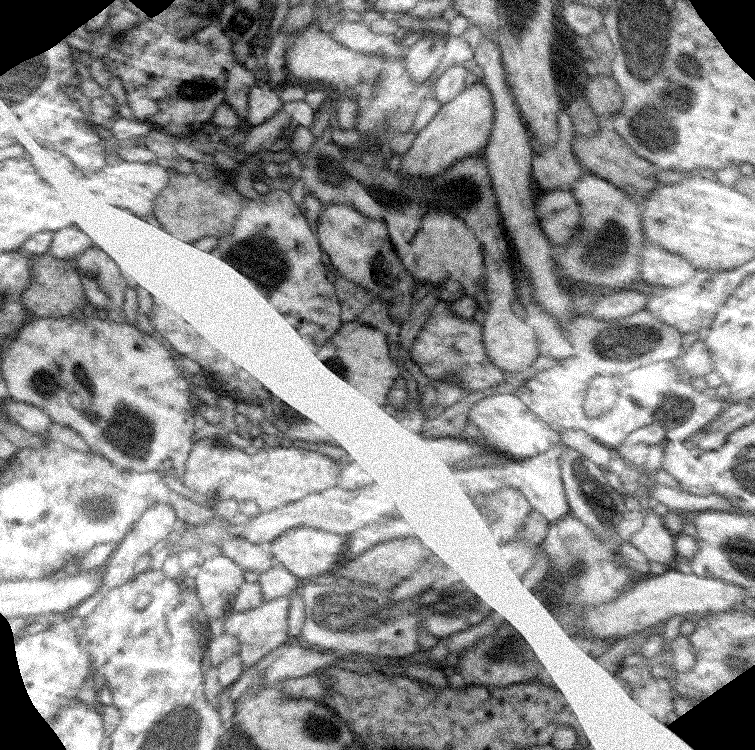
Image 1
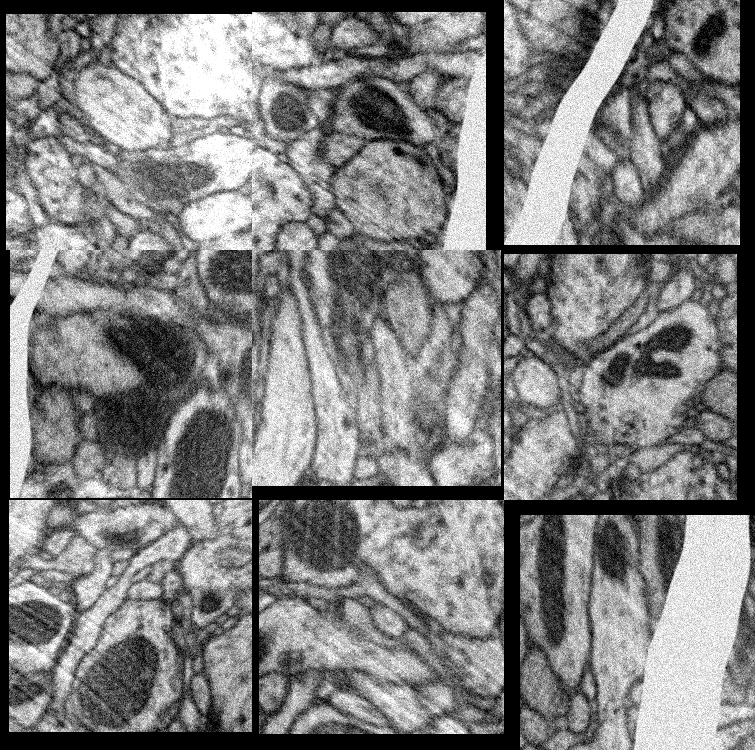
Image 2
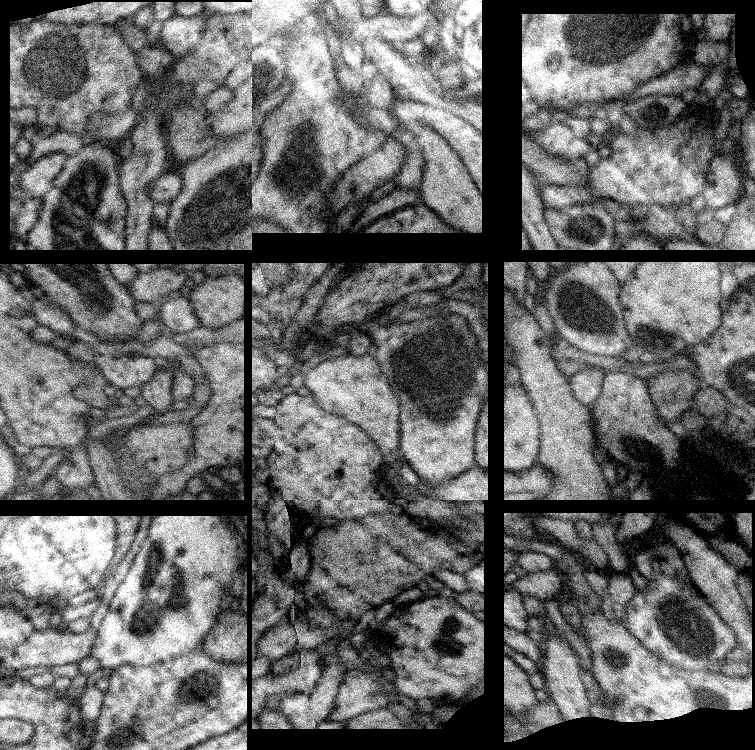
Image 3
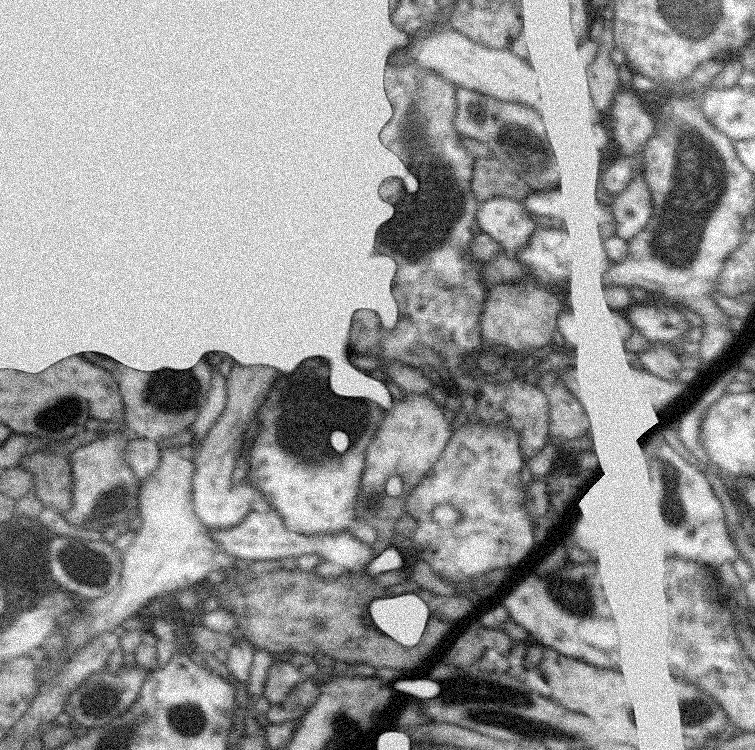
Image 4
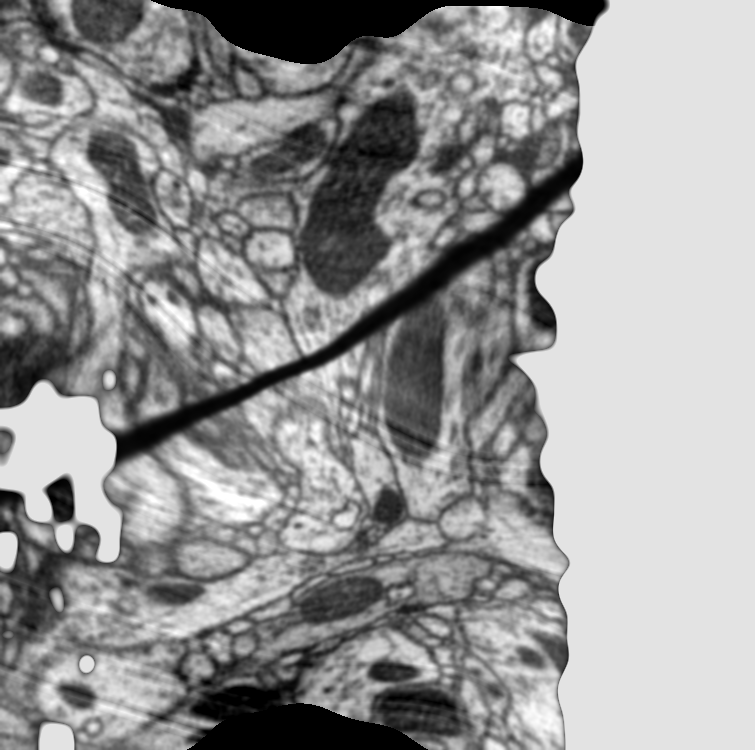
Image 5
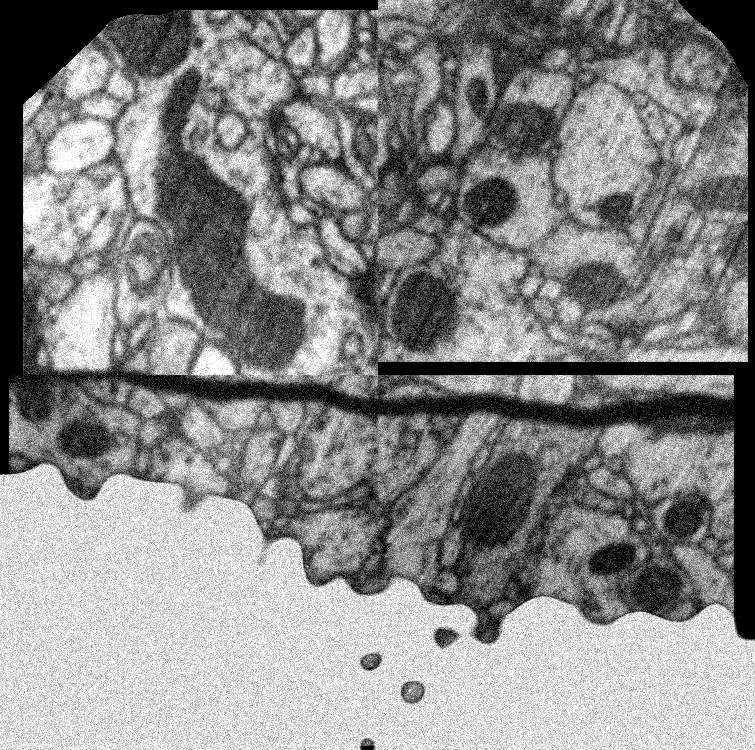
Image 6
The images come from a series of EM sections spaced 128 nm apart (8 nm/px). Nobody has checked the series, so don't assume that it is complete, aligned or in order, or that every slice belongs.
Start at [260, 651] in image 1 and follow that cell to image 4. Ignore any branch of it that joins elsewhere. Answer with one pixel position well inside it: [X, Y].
[554, 203]

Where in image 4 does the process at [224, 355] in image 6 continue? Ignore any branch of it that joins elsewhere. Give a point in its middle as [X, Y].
[505, 221]

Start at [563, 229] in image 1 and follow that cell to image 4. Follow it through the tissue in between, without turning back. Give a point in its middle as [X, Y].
[142, 454]

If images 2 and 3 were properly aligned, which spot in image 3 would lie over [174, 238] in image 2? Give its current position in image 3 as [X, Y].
[521, 353]

